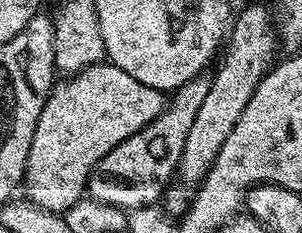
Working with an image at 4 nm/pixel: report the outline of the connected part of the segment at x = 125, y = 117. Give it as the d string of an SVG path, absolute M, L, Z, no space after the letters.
M109 61L93 63L88 69L55 82L40 113L40 121L36 121L36 133L32 133L24 180L25 198L48 211L63 213L69 210L87 194L90 176L95 174L102 158L112 153L120 141L128 141L132 133L140 133L144 125L151 123L166 108L167 102L163 92L136 81L136 77Z

